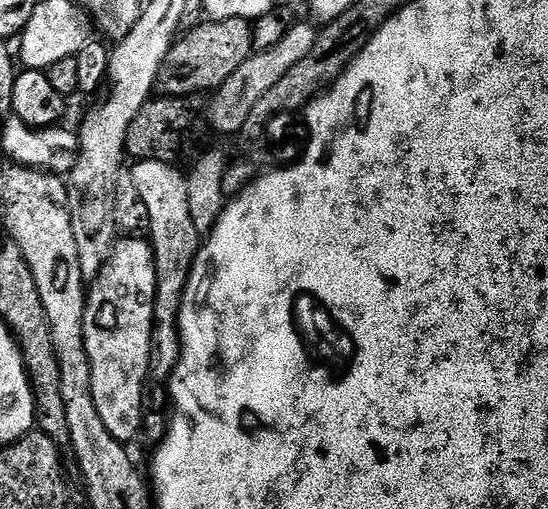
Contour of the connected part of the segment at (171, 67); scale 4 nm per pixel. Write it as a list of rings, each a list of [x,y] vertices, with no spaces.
[[[247,19],[203,21],[189,35],[181,34],[165,57],[158,87],[168,97],[189,97],[199,91],[215,92],[243,62],[254,54],[253,24]]]

